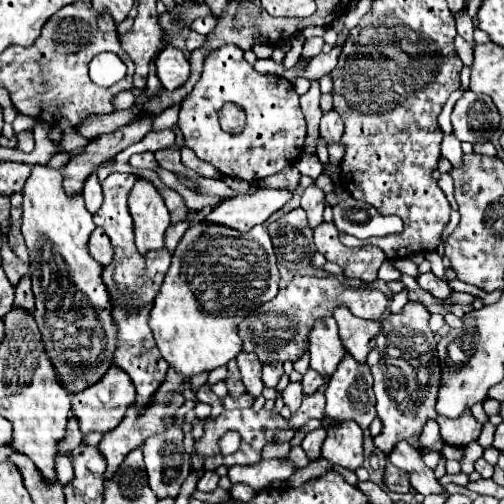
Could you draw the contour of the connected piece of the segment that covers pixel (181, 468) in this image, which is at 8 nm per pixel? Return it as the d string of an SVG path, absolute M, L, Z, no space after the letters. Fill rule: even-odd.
M172 423L164 433L152 435L142 445L148 485L158 499L176 499L182 481L190 473L190 455L184 451L182 439L182 427Z

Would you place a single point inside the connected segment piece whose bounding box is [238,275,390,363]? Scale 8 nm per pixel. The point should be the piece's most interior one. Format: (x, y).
(278, 331)

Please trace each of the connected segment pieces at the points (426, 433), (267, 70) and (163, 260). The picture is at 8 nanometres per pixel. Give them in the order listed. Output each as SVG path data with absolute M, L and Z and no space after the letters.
M428 419L422 433L420 433L420 449L422 451L436 451L440 453L444 447L444 439L440 437L440 427L436 423L436 419Z
M258 59L254 63L254 69L258 73L264 73L264 75L282 75L284 73L284 65L282 63L276 63L272 59Z
M119 172L110 174L104 180L101 184L104 200L102 207L94 213L94 223L104 229L104 233L110 237L112 247L114 247L114 259L102 271L102 281L114 305L112 321L118 327L116 351L112 355L112 361L120 369L124 369L130 375L132 383L136 385L136 393L138 393L136 405L146 407L150 403L152 393L164 381L164 375L168 369L168 363L162 359L162 355L156 349L152 329L148 327L148 313L160 289L160 283L170 267L170 253L166 247L148 251L146 255L140 255L136 251L136 245L132 239L132 217L128 215L128 196L135 181L134 175Z

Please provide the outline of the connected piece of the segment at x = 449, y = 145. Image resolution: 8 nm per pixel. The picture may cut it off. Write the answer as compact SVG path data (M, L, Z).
M444 137L442 141L442 155L456 167L462 165L462 149L460 149L460 141L456 137Z

